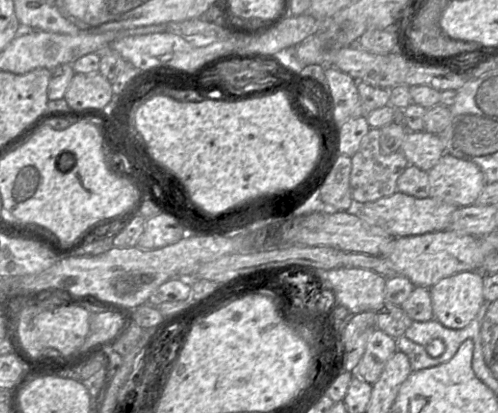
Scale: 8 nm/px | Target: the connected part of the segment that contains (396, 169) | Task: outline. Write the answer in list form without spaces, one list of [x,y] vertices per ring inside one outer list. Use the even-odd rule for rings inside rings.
[[[370,128],[362,138],[359,150],[351,158],[350,189],[354,204],[374,202],[391,196],[397,190],[397,180],[409,166],[408,161],[399,151],[384,155],[380,150],[380,129]]]

